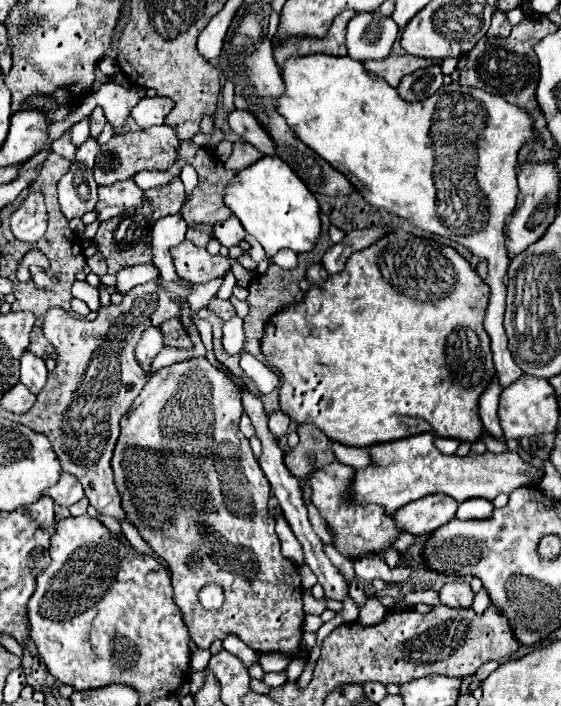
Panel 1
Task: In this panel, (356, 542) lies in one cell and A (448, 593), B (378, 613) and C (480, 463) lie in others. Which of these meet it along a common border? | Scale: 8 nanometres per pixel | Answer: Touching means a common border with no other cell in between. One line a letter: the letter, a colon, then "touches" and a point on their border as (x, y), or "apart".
A: apart
B: apart
C: touches (363, 504)

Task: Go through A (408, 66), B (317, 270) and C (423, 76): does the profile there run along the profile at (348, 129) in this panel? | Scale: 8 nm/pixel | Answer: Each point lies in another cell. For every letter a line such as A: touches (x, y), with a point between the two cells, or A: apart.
A: touches (377, 76)
B: apart
C: touches (415, 101)

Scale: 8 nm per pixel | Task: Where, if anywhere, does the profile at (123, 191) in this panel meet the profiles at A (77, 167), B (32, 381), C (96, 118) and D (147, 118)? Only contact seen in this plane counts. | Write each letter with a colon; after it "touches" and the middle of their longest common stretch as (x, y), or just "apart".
A: touches (97, 198)
B: apart
C: apart
D: apart

